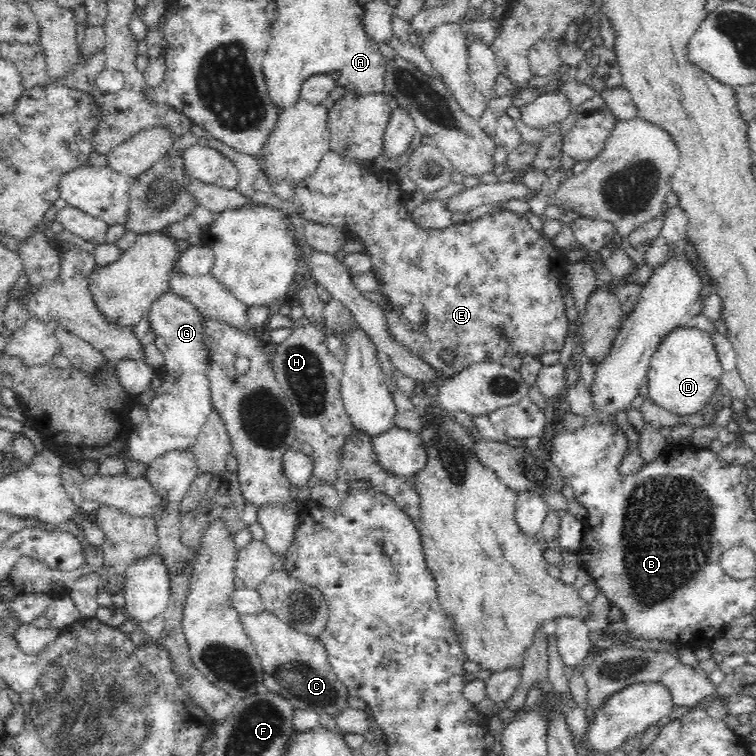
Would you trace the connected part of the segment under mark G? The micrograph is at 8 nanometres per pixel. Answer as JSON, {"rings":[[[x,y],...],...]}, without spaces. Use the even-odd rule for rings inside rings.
{"rings":[[[170,290],[158,298],[149,310],[158,334],[155,344],[165,357],[164,374],[161,375],[163,383],[147,406],[144,422],[136,425],[128,438],[132,457],[145,463],[152,463],[172,450],[190,449],[194,444],[213,409],[211,373],[215,364],[207,317],[194,303]]]}

